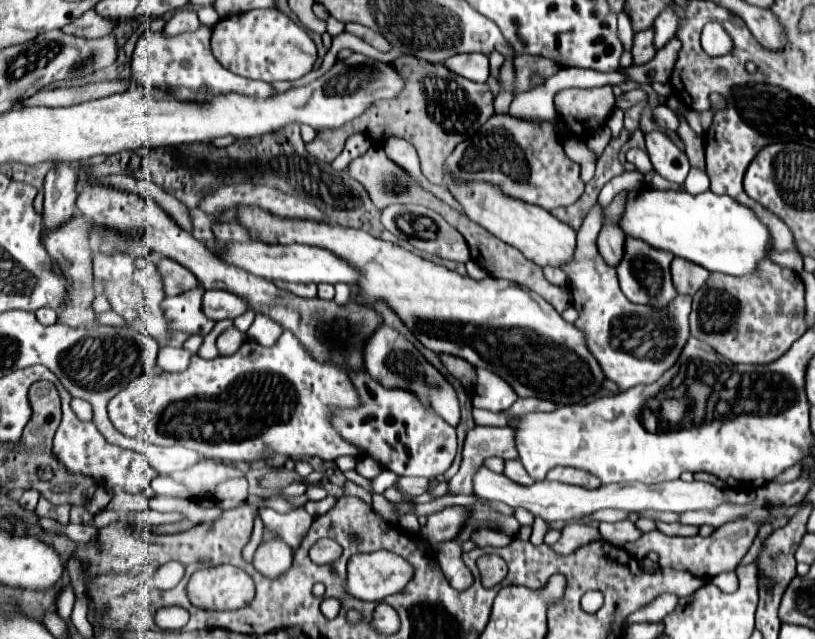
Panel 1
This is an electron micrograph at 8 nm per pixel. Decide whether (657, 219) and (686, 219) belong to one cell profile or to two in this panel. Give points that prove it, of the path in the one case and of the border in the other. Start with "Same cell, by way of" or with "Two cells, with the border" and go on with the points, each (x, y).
Same cell, by way of (671, 223)

